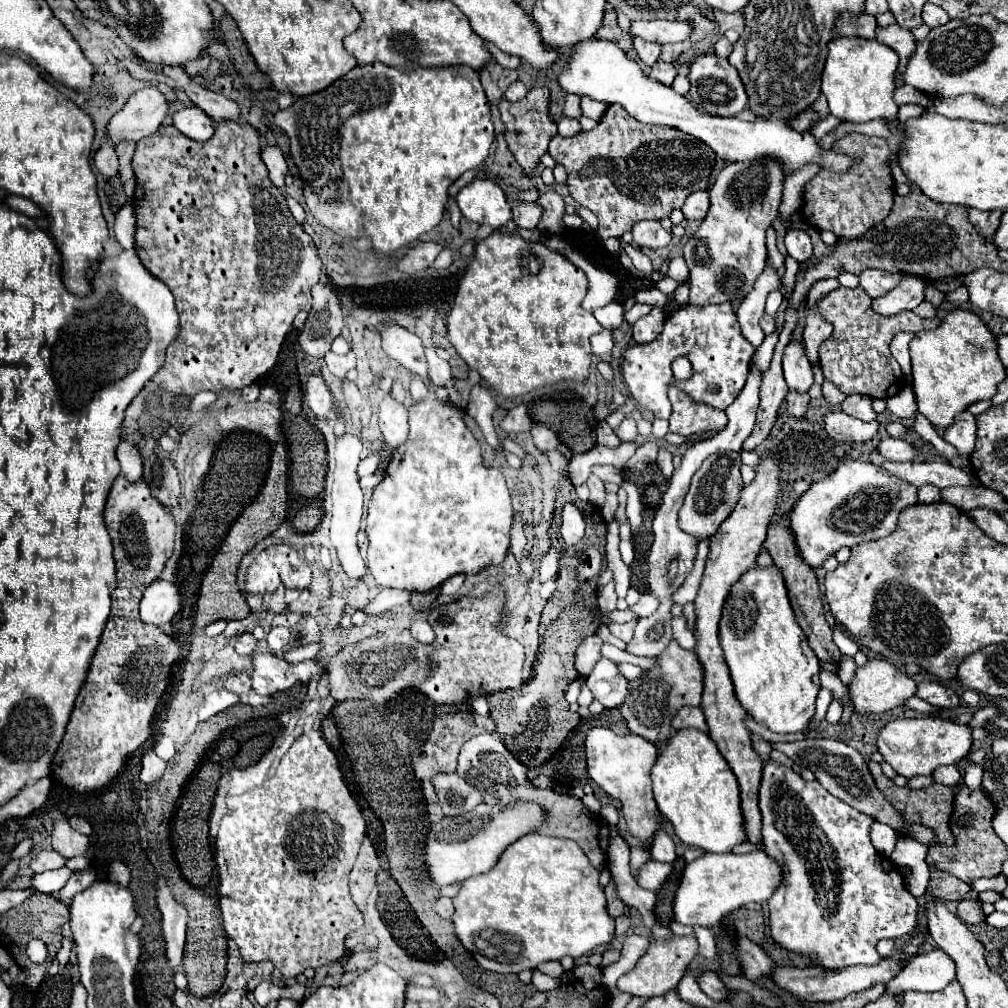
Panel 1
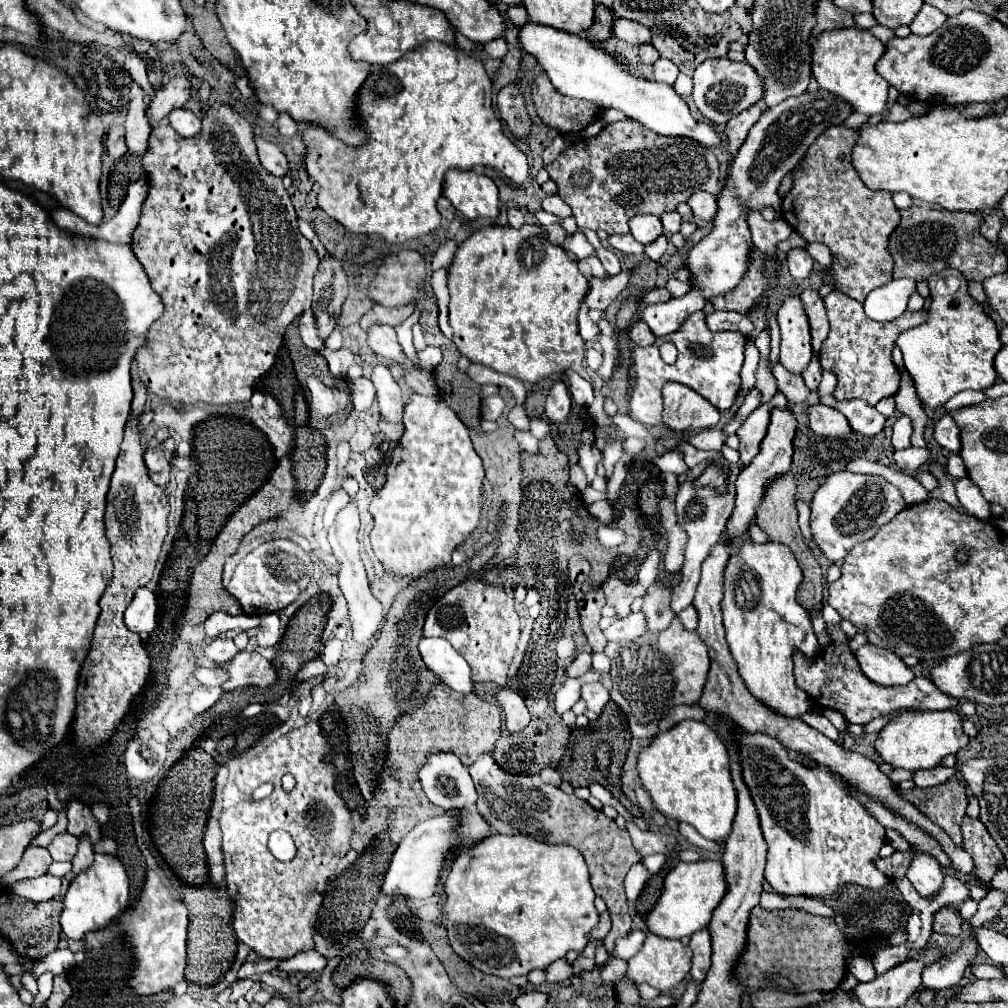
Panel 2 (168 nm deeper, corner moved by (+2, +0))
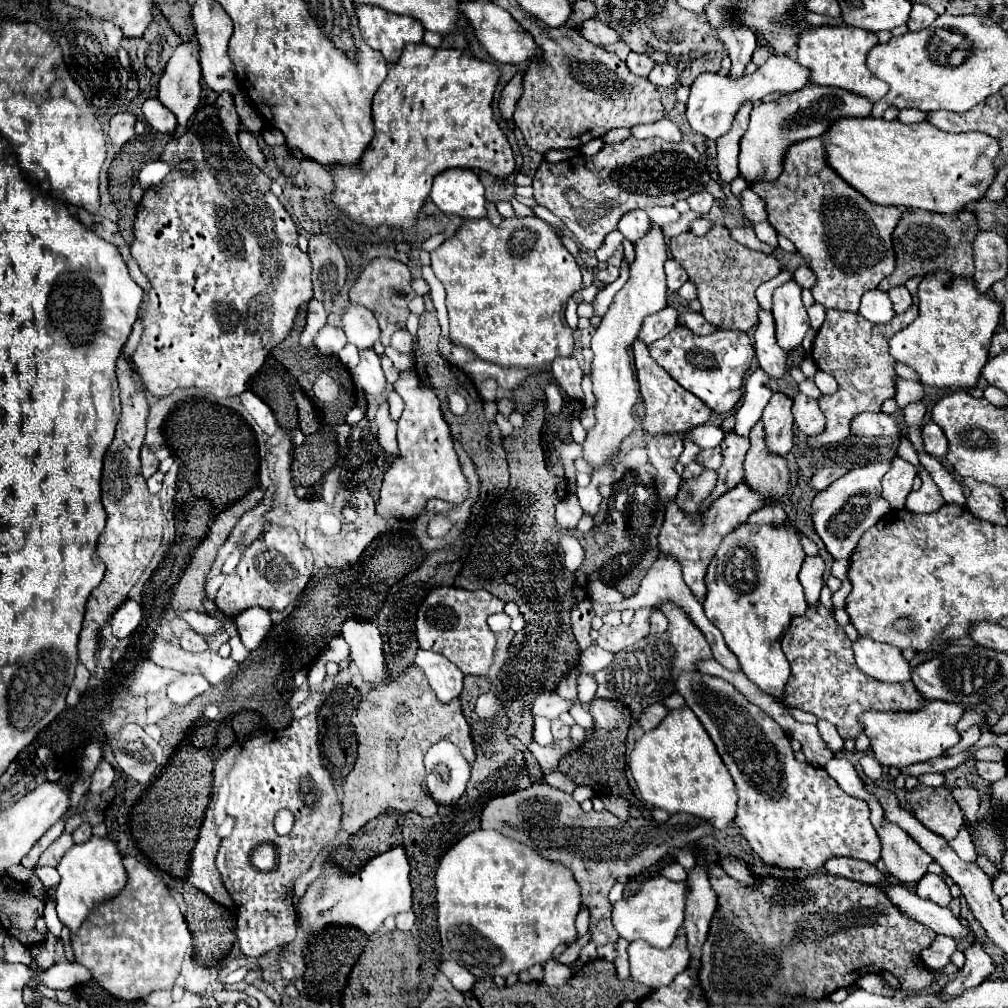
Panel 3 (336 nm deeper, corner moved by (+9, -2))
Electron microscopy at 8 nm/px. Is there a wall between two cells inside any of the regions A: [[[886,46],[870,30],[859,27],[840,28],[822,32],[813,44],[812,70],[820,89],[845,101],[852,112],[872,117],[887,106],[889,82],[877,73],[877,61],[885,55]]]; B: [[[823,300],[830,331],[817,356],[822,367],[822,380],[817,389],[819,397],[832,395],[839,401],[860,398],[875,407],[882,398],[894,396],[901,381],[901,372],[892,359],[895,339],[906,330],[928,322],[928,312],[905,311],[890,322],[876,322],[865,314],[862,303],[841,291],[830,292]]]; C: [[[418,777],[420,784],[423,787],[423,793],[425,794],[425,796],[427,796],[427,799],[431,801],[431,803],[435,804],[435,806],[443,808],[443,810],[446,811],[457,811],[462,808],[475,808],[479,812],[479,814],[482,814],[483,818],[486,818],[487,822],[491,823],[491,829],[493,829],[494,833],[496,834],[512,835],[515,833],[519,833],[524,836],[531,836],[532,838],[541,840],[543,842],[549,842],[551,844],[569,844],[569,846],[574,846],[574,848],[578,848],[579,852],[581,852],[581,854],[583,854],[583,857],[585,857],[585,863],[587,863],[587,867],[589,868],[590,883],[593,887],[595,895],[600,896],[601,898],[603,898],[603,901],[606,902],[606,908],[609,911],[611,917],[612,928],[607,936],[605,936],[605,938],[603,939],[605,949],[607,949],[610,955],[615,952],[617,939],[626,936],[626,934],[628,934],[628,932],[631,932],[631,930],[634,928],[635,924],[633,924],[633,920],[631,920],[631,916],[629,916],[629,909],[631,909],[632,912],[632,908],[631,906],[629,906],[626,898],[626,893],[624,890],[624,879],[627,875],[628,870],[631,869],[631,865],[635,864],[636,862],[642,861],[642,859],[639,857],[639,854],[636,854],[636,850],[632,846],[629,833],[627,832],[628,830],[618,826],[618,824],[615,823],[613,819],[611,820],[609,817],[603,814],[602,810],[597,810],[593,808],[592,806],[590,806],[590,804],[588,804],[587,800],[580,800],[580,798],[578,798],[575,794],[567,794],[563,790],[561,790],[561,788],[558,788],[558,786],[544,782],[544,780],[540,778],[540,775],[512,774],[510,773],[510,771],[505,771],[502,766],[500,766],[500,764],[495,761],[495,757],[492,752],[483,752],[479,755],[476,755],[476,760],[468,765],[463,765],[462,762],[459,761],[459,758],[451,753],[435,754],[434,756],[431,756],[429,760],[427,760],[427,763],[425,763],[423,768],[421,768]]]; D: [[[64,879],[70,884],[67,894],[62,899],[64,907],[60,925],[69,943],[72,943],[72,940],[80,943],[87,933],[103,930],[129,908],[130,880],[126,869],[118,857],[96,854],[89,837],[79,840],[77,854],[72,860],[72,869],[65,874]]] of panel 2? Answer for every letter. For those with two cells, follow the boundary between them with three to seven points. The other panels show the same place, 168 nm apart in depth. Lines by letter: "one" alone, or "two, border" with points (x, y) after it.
A: one
B: two, border (822, 371), (830, 371), (836, 377), (832, 394)
C: two, border (468, 765), (468, 774), (477, 794), (475, 807)
D: two, border (95, 852), (90, 867), (79, 873), (71, 882)

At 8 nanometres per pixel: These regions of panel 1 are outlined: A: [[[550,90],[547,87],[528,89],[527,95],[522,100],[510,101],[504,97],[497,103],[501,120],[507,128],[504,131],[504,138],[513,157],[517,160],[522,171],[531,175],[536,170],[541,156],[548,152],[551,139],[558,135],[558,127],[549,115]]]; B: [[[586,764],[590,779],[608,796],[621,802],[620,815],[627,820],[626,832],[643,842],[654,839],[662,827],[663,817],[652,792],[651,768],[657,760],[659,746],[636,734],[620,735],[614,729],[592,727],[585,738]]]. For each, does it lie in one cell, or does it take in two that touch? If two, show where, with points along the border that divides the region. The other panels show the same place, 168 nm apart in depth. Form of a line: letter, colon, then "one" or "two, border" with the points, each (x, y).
A: one
B: one

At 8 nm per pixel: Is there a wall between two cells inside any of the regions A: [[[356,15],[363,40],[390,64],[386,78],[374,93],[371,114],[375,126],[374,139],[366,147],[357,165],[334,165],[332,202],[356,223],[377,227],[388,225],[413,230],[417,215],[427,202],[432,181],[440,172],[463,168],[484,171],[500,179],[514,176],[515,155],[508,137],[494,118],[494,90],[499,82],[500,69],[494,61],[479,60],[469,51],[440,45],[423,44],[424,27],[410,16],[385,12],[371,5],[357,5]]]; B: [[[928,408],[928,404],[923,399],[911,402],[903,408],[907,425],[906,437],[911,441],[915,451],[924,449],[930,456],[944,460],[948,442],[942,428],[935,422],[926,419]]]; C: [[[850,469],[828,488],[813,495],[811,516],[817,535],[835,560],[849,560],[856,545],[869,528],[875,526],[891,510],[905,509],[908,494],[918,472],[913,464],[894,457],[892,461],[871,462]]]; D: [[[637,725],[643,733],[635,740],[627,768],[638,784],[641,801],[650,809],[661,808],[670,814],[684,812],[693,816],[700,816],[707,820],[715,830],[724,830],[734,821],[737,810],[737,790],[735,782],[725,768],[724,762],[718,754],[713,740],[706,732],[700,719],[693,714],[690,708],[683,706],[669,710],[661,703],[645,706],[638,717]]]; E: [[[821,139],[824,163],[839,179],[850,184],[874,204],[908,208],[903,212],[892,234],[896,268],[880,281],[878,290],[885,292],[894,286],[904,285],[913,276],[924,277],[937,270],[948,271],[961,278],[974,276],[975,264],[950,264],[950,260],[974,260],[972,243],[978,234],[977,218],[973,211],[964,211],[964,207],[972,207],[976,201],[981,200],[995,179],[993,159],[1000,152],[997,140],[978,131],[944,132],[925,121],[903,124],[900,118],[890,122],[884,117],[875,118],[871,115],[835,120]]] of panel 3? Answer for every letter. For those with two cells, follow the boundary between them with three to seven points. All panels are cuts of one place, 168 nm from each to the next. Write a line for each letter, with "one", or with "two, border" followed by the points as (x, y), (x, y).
A: two, border (422, 43), (408, 43), (402, 49), (398, 59), (390, 64)
B: two, border (926, 419), (920, 427), (920, 439), (923, 448)
C: two, border (891, 461), (881, 477), (879, 493), (891, 509)
D: two, border (669, 710), (654, 727), (643, 731)
E: two, border (908, 208), (919, 208), (938, 213), (963, 211)

